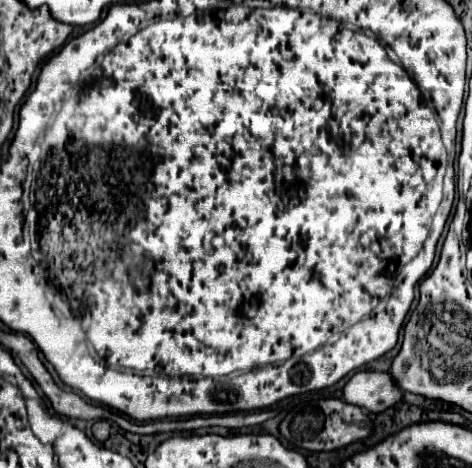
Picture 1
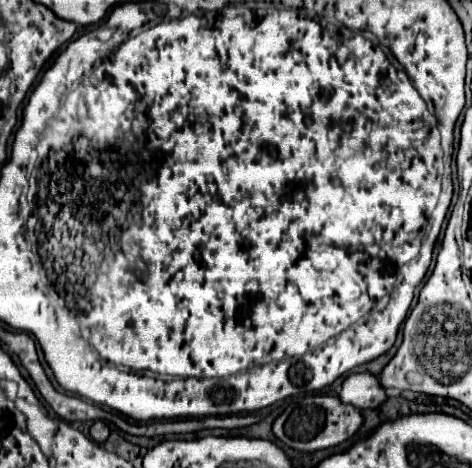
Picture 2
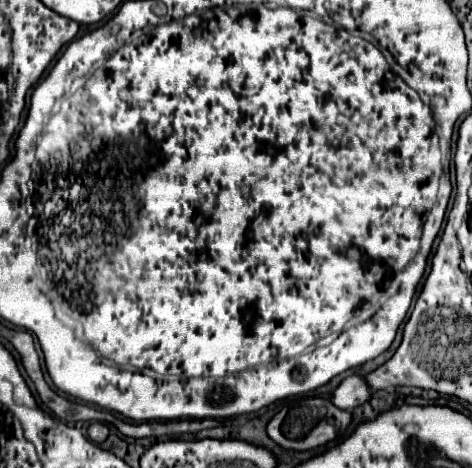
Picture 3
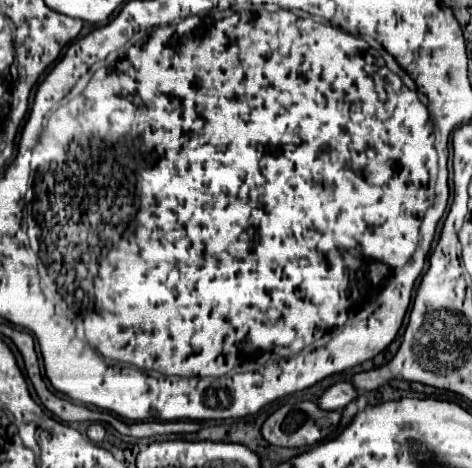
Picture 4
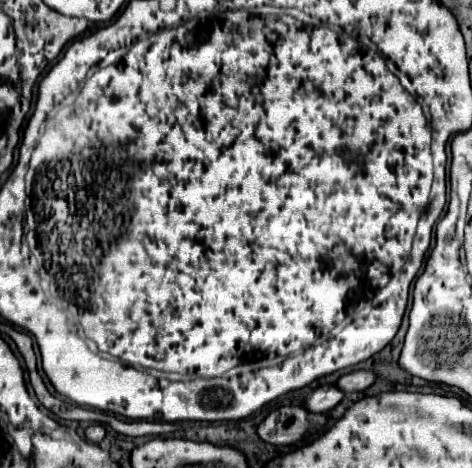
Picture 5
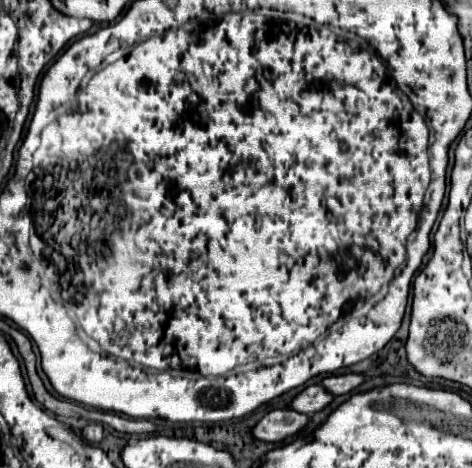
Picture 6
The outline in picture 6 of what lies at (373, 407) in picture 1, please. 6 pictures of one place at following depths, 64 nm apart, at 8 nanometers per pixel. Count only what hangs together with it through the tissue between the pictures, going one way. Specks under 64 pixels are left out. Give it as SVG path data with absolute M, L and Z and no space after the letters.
M314 384L314 386L308 386L302 394L298 394L292 400L290 408L302 414L314 414L314 412L324 410L332 402L332 398L334 396L322 384Z

